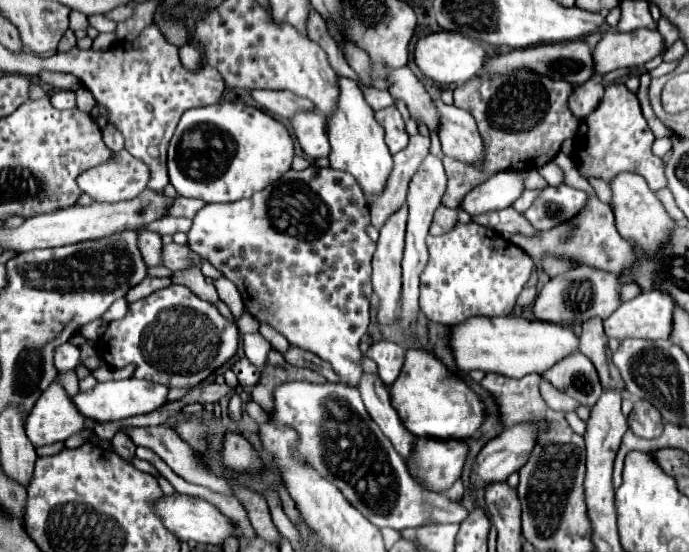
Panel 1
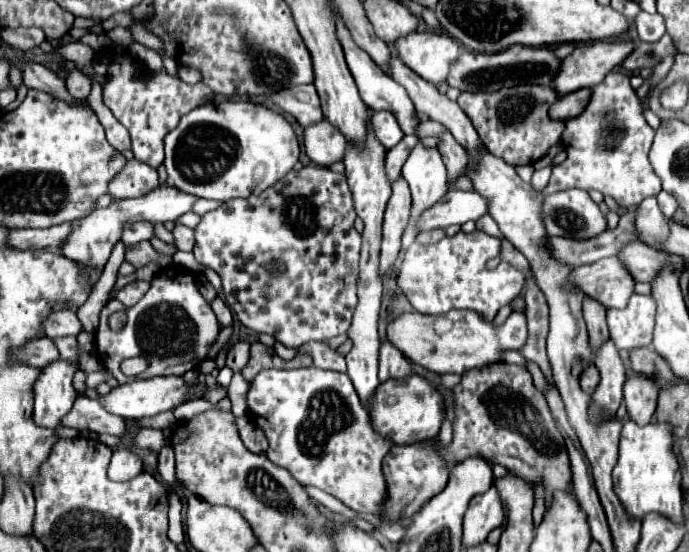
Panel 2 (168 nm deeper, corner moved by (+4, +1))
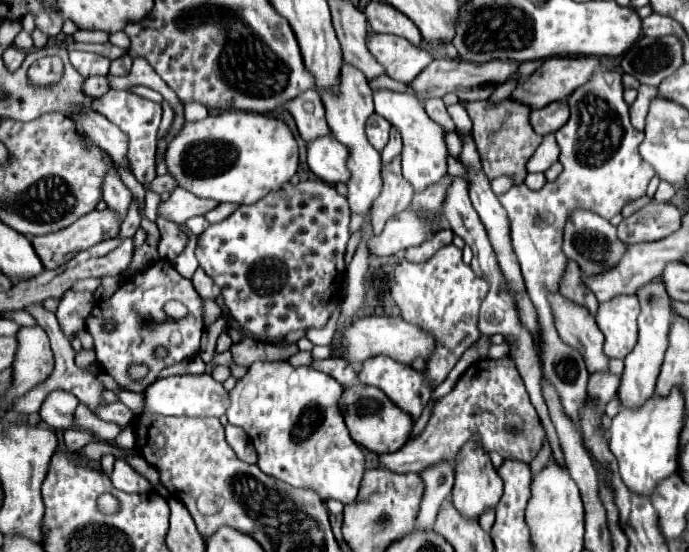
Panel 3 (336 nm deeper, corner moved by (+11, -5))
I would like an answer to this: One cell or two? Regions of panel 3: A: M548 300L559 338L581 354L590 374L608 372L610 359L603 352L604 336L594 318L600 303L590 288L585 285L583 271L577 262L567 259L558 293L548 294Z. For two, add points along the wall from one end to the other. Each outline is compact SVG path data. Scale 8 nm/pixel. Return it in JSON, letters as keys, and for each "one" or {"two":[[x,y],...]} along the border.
{"A":{"two":[[558,293],[560,292],[568,299],[582,305],[593,315]]}}

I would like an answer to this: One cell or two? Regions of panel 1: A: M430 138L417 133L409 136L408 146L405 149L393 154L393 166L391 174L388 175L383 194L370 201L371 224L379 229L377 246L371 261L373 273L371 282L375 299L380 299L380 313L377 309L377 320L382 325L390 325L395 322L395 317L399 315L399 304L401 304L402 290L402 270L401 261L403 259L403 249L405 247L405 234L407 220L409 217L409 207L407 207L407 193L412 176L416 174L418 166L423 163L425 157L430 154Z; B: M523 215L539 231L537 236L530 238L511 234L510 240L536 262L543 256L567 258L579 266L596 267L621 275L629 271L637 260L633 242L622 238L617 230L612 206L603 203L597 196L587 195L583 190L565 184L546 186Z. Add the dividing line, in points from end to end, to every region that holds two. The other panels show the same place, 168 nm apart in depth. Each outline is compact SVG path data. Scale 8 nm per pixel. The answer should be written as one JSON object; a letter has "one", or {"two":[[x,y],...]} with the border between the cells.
{"A":{"two":[[405,205],[397,209],[383,223],[379,230]]},"B":{"two":[[589,196],[587,204],[572,218],[539,232]]}}

